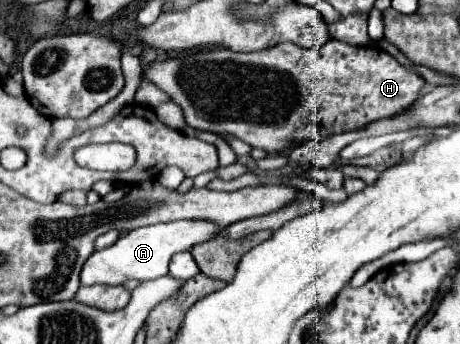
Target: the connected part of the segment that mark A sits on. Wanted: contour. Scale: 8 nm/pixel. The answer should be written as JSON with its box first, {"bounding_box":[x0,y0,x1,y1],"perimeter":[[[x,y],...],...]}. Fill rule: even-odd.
{"bounding_box":[80,221,220,285],"perimeter":[[[170,221],[150,227],[138,227],[134,231],[122,233],[118,241],[102,251],[94,251],[82,267],[80,283],[82,285],[122,285],[128,279],[148,281],[158,279],[168,273],[168,261],[174,253],[188,251],[198,243],[210,241],[220,233],[220,225],[214,221]]]}

